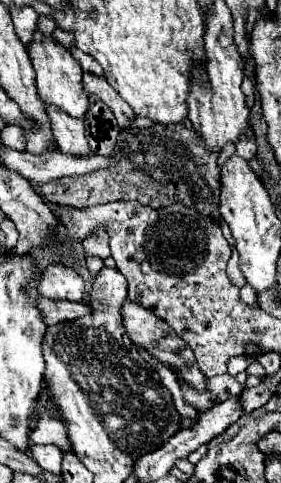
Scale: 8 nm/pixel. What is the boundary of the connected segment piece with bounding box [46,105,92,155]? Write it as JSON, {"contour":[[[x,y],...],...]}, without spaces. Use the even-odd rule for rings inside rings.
{"contour":[[[46,105],[46,111],[48,111],[50,123],[52,123],[54,139],[58,143],[58,151],[62,151],[64,155],[92,155],[92,149],[84,135],[82,121],[64,115],[62,111],[58,111],[52,105]]]}

